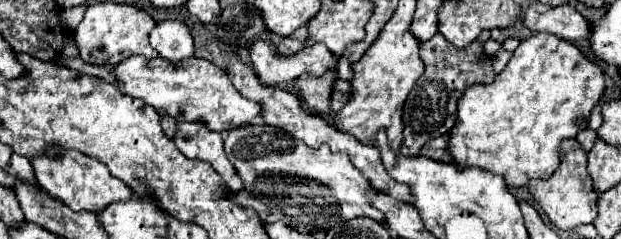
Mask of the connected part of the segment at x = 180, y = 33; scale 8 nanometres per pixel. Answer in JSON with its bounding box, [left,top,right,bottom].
[150,19,194,63]

